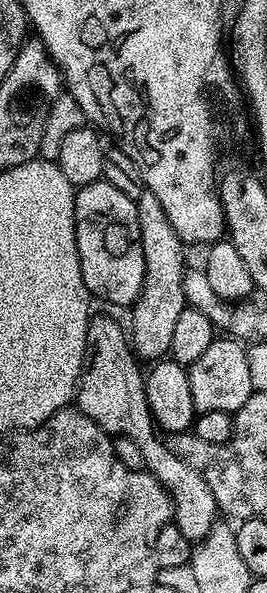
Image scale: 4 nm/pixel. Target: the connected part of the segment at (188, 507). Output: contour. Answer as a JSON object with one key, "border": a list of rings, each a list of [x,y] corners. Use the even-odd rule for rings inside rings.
{"border":[[[92,315],[85,334],[85,358],[74,403],[79,411],[93,418],[93,422],[97,422],[97,426],[101,426],[101,430],[105,430],[108,436],[124,436],[141,449],[146,471],[152,472],[157,482],[161,482],[161,486],[171,496],[173,522],[177,530],[181,530],[181,534],[193,542],[204,540],[215,527],[220,515],[213,490],[209,490],[209,482],[205,482],[205,478],[201,478],[201,474],[189,466],[189,462],[173,454],[161,435],[149,410],[145,394],[145,372],[139,369],[138,363],[140,361],[132,349],[124,325],[122,328],[111,316]]]}

